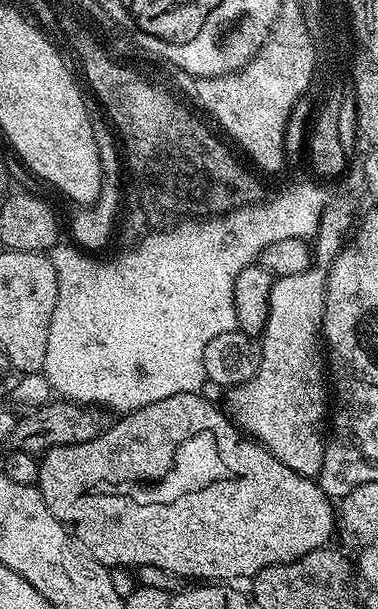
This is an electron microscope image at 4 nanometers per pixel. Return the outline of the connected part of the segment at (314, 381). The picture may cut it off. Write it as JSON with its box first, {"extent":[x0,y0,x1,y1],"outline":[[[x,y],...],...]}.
{"extent":[237,202,350,478],"outline":[[[344,202],[327,204],[322,213],[322,222],[312,241],[312,267],[296,271],[294,275],[275,277],[270,292],[270,306],[266,325],[260,334],[262,358],[256,375],[237,390],[238,413],[242,416],[241,424],[251,429],[249,432],[266,450],[284,467],[292,467],[305,477],[317,478],[324,459],[324,433],[322,437],[322,420],[328,417],[328,381],[324,376],[324,349],[320,344],[322,331],[322,308],[326,302],[326,274],[330,264],[338,258],[338,253],[348,240],[350,229],[350,209]]]}

